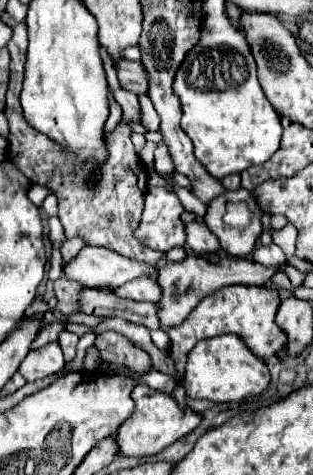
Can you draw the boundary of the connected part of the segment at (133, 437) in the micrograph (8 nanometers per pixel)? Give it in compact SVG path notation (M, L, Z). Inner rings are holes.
M136 385L132 391L132 399L136 401L136 411L122 423L122 427L116 433L120 455L134 455L134 457L154 455L164 447L168 447L170 443L192 433L202 421L200 413L192 411L190 407L180 407L170 393L154 391L146 385Z

